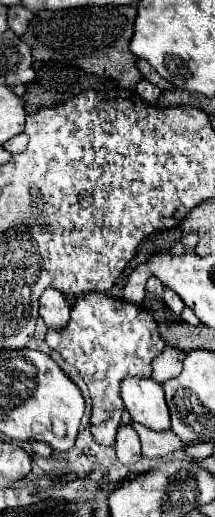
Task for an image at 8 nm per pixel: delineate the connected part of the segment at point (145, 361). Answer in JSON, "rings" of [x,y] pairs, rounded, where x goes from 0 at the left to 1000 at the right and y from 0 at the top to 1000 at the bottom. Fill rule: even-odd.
{"rings":[[[400,569],[353,580],[326,623],[288,642],[223,638],[214,665],[242,677],[270,677],[298,696],[344,704],[409,743],[428,770],[419,836],[437,855],[530,863],[540,828],[558,824],[567,805],[558,739],[586,727],[698,731],[707,696],[772,669],[707,611],[670,596],[623,592],[586,580],[540,580],[493,569]]]}

